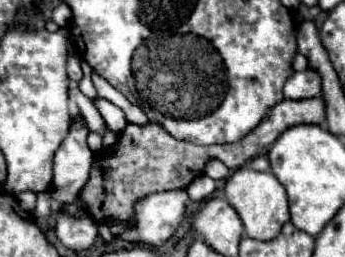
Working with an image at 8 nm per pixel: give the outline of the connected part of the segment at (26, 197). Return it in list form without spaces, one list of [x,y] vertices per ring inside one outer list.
[[[33,191],[19,193],[17,199],[19,199],[19,205],[21,205],[23,211],[27,211],[27,213],[31,213],[31,215],[35,213],[35,193],[33,193]]]

